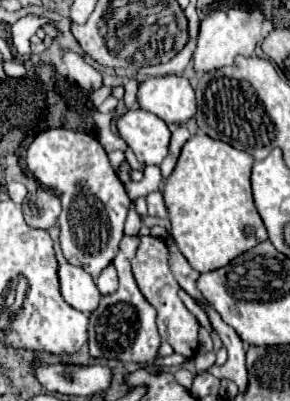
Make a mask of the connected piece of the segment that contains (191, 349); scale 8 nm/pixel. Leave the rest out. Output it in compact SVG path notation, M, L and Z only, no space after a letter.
M142 237L136 257L132 259L132 273L146 301L158 311L160 337L168 341L176 353L182 353L184 357L192 357L198 349L198 321L178 297L178 283L168 267L166 243L156 237Z

